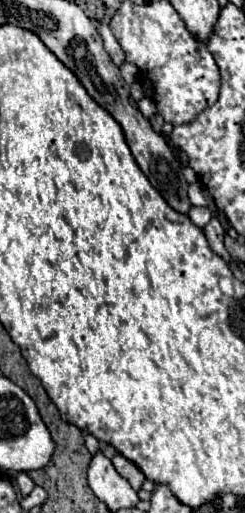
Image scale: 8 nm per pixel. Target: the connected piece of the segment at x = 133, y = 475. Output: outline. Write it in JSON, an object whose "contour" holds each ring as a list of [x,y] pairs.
{"contour":[[[117,454],[113,456],[113,464],[117,468],[117,472],[131,484],[133,490],[141,490],[141,484],[145,480],[145,474],[139,470],[139,466],[135,466],[131,460],[127,460],[125,456]]]}

